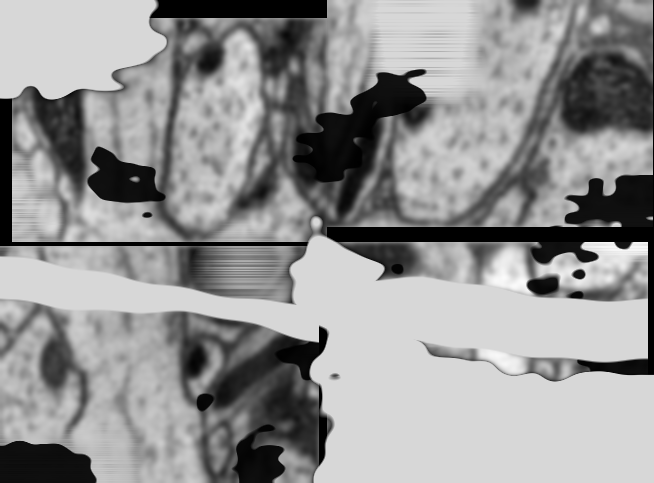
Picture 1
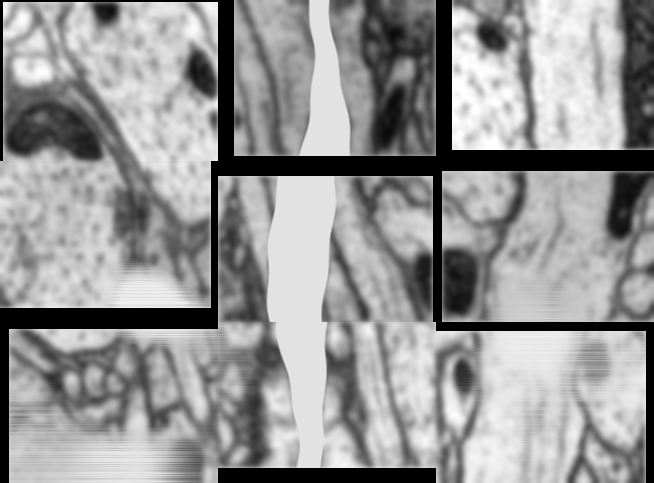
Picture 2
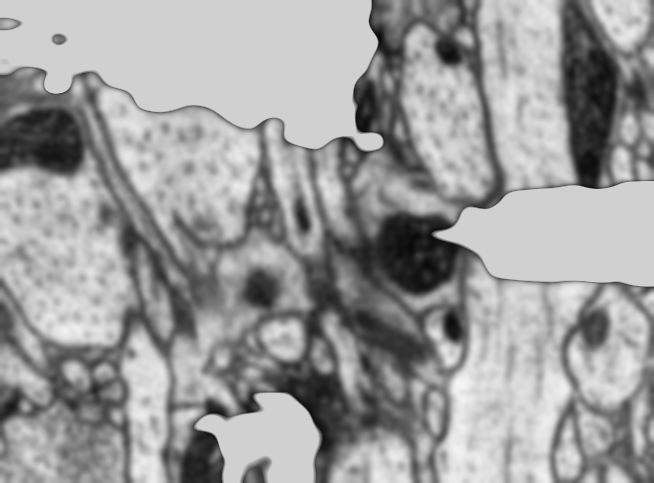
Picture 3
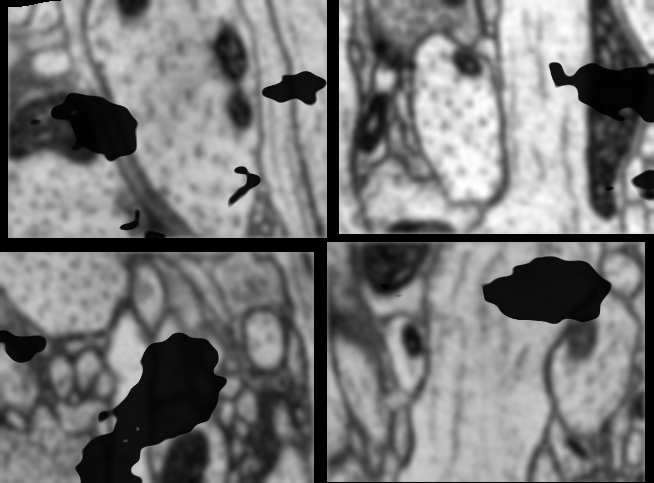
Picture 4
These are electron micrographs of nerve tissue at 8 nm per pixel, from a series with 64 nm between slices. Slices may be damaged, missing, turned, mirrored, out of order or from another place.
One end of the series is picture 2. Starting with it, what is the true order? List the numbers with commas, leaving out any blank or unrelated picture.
2, 4, 3, 1

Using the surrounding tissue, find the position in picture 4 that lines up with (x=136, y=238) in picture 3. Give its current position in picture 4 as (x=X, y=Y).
(x=145, y=215)

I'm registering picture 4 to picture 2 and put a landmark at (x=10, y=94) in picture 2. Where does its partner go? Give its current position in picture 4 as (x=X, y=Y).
(x=18, y=92)

